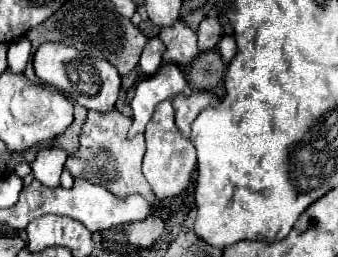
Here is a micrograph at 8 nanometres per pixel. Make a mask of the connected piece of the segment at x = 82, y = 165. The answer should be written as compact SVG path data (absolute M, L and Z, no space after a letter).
M109 110L103 114L89 112L79 136L81 146L73 156L67 158L65 168L71 172L73 178L85 178L93 184L99 184L121 200L133 194L141 194L149 202L151 212L153 212L157 198L141 172L141 160L145 154L145 138L143 134L137 134L133 140L127 140L129 128L131 128L131 120L117 110Z

